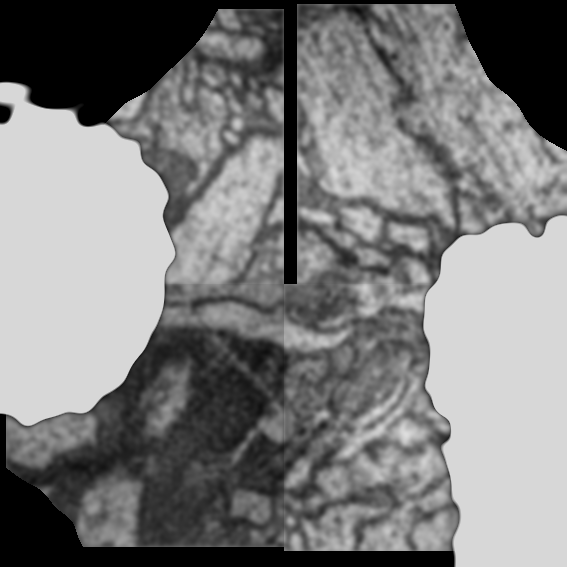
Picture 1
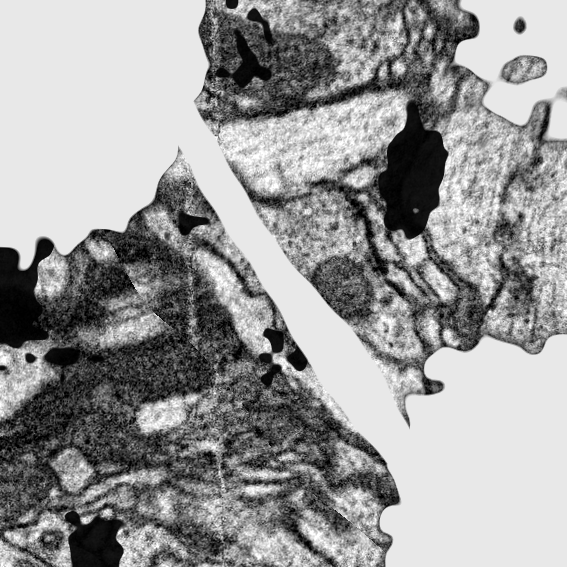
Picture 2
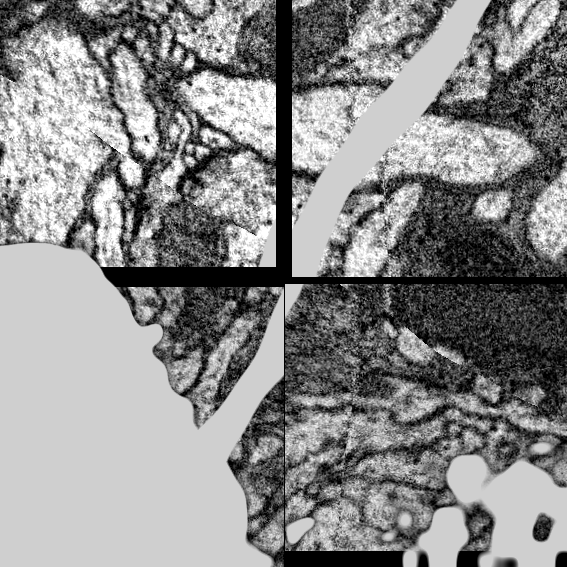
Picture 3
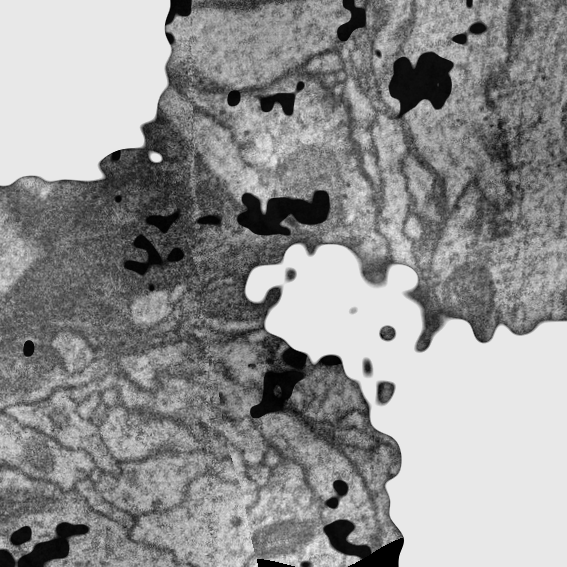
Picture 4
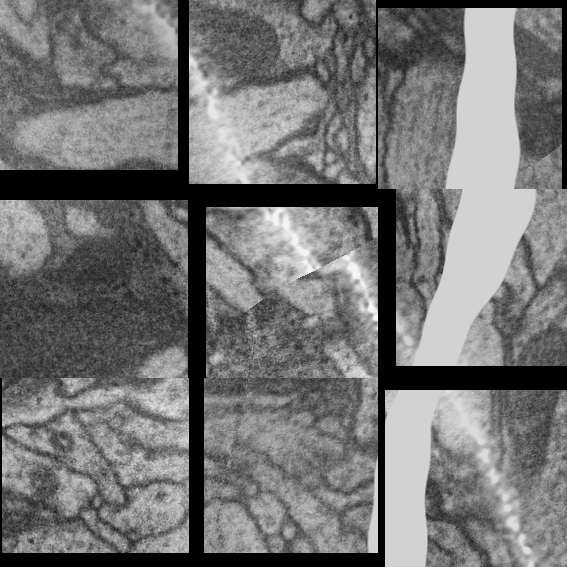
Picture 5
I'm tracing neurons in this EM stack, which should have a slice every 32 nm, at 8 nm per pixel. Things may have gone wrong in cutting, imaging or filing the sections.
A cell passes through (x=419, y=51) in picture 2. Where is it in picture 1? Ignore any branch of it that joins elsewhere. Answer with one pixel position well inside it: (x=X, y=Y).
(x=251, y=98)

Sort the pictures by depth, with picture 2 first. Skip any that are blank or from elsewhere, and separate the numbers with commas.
2, 1, 4, 3, 5

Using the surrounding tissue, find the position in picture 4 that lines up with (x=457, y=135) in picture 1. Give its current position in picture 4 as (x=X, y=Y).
(x=517, y=130)

